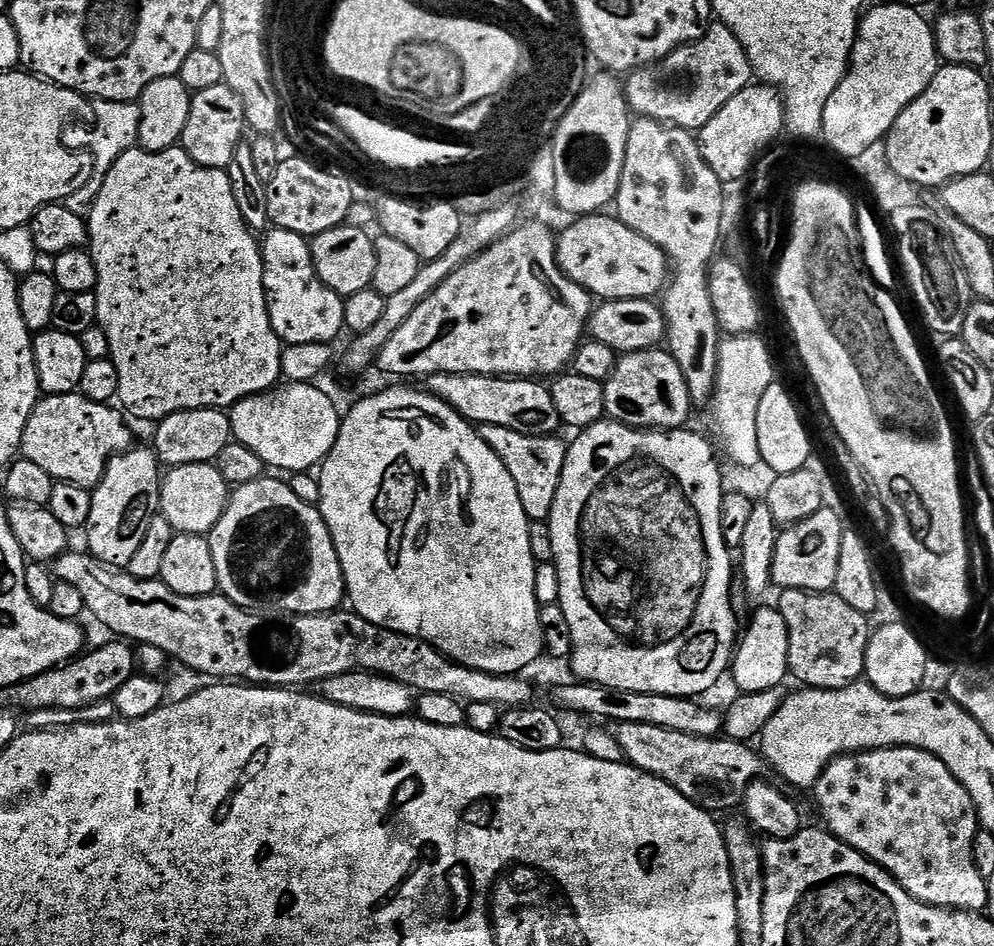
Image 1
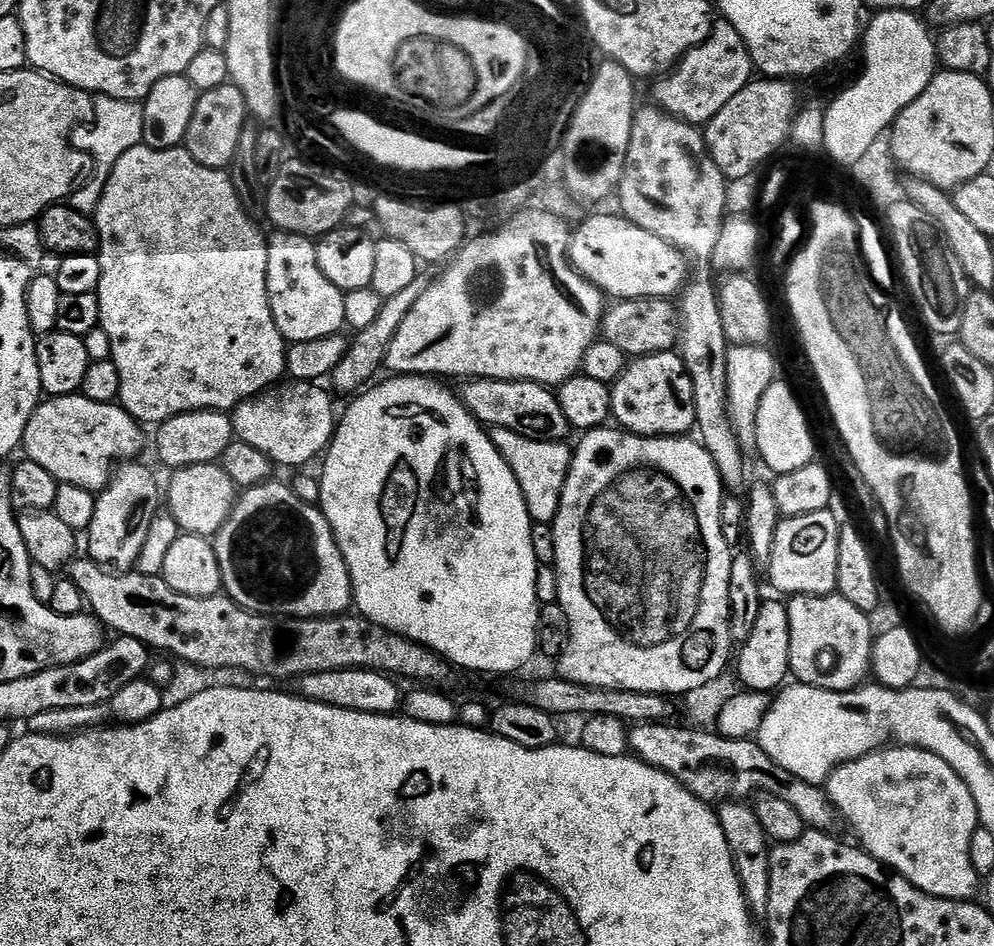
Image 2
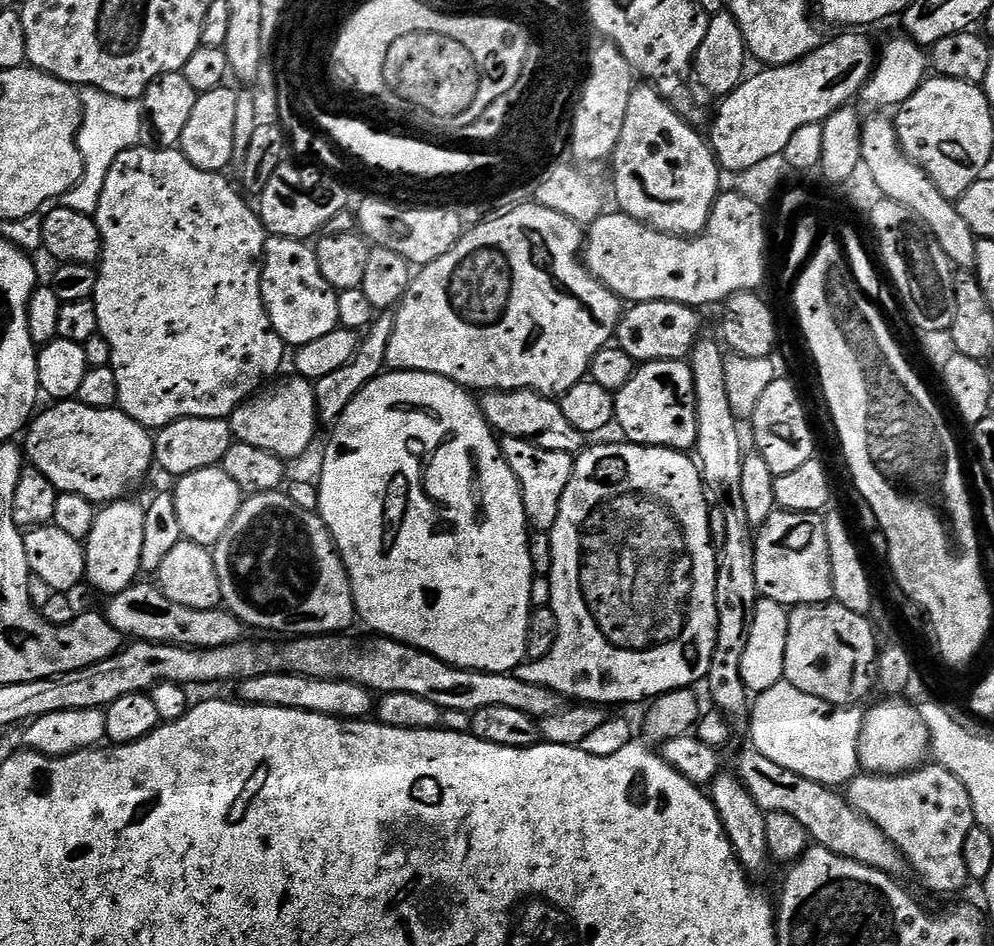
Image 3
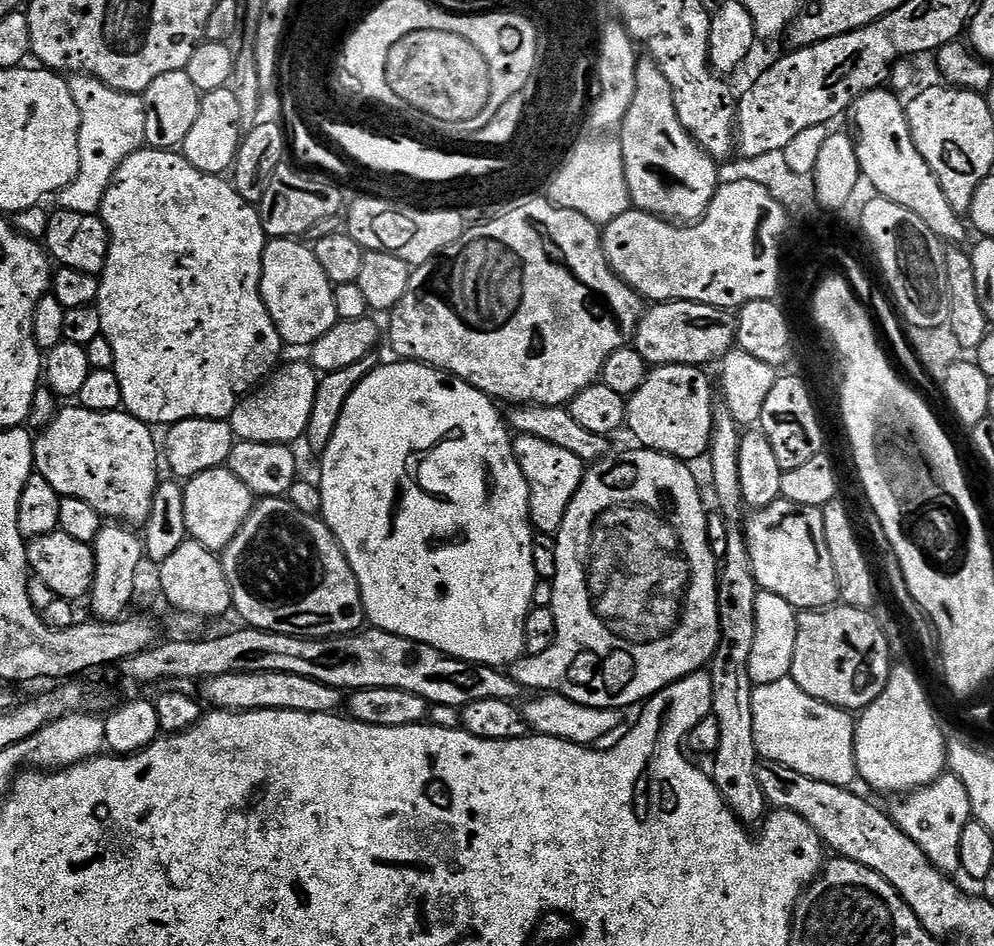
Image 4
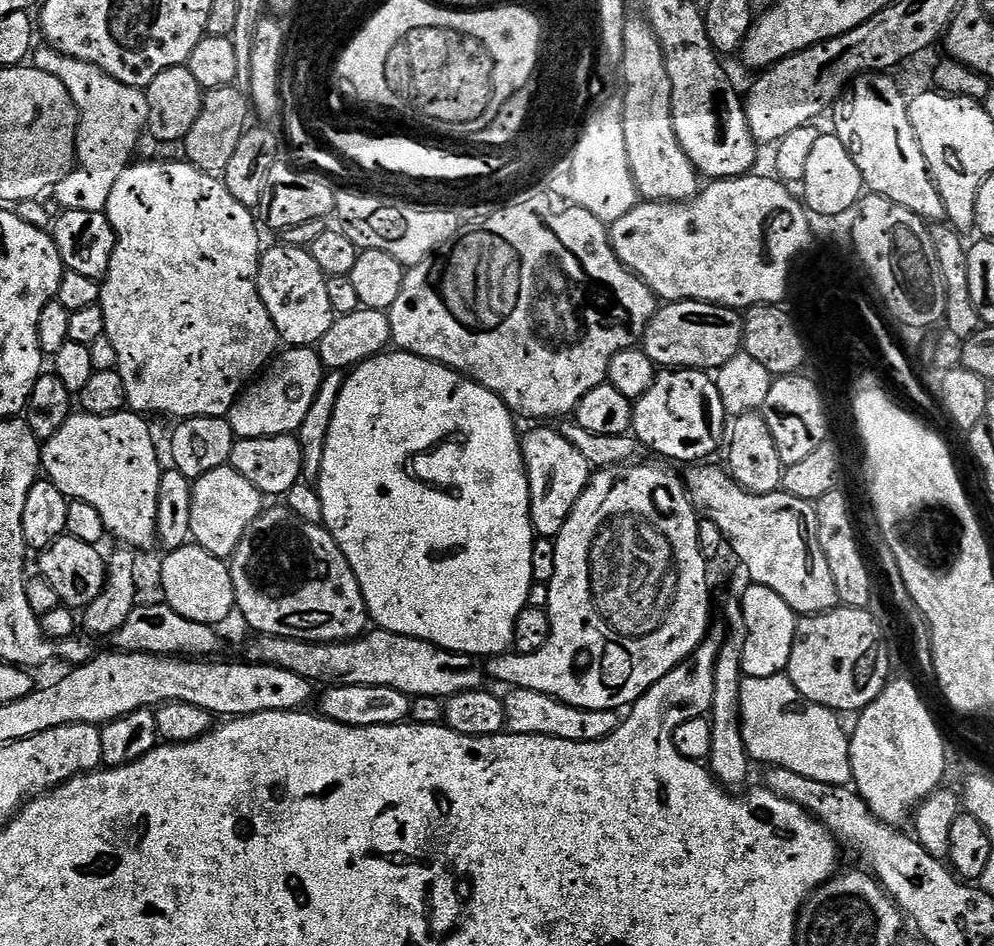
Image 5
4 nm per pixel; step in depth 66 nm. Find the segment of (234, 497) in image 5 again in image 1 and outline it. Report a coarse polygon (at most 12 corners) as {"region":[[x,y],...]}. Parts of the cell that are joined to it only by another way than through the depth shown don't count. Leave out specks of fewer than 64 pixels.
{"region":[[215,463],[163,473],[158,508],[177,533],[207,537],[230,485]]}

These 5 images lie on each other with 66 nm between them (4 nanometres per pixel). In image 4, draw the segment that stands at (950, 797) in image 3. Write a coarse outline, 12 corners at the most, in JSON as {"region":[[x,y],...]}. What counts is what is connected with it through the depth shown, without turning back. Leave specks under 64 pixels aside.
{"region":[[942,774],[901,795],[896,827],[943,874],[973,819],[966,786]]}

